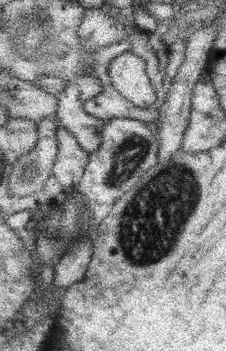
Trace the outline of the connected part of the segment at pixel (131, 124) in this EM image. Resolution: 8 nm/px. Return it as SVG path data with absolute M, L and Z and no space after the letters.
M125 117L106 121L100 148L90 154L86 174L76 190L87 202L114 206L139 179L159 164L159 148L157 135L153 135L142 120Z

